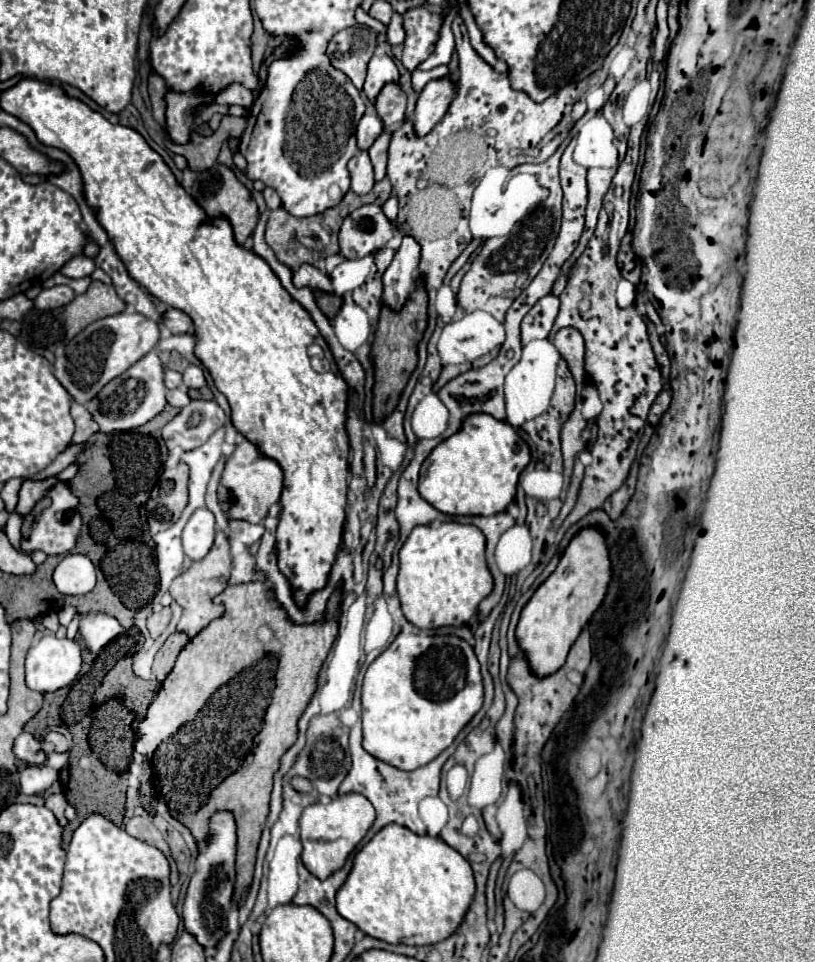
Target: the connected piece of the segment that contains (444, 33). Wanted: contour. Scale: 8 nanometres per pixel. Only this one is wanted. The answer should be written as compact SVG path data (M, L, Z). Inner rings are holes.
M455 5L455 7L449 11L449 15L447 15L447 19L445 19L445 27L441 27L441 39L437 41L437 47L435 47L433 55L427 57L427 59L419 65L419 69L433 69L433 67L437 67L437 65L449 65L451 55L453 55L453 51L455 51L455 41L453 41L453 33L451 33L451 19L453 19L453 15L457 15L457 13L459 13L459 5Z

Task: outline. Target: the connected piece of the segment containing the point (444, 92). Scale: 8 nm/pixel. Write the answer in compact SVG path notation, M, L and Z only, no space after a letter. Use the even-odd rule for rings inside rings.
M449 75L429 81L421 91L415 107L415 133L427 135L443 119L455 95L457 87Z

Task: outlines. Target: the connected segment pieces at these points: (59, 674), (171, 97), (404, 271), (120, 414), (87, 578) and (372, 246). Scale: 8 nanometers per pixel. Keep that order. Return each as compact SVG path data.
M45 635L37 645L27 651L25 657L25 681L27 687L39 693L57 691L73 683L81 669L79 643L69 639L57 639Z
M199 91L167 93L167 131L175 143L189 141L195 107L201 103L213 103L213 95L201 95Z
M405 237L401 249L395 253L389 269L383 273L383 295L381 305L393 311L399 311L415 287L417 259L421 247L417 247L415 239Z
M155 351L141 357L133 367L129 367L125 373L121 373L117 379L109 381L91 401L85 403L85 409L93 417L93 421L99 425L99 431L111 433L111 431L129 431L135 427L141 427L143 423L151 421L155 415L163 411L167 405L165 401L165 383L163 383L165 367Z
M67 555L57 565L53 581L63 595L85 595L95 587L95 565L87 555Z
M361 205L349 213L339 229L339 253L345 259L361 259L379 251L397 231L379 205Z

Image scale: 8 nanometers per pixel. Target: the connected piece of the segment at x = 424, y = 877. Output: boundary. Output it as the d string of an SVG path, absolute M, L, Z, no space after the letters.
M387 825L353 857L351 873L337 891L337 911L347 921L355 923L365 935L405 945L433 945L457 931L469 903L473 899L475 879L465 857L449 847L439 837L415 835L407 827Z

